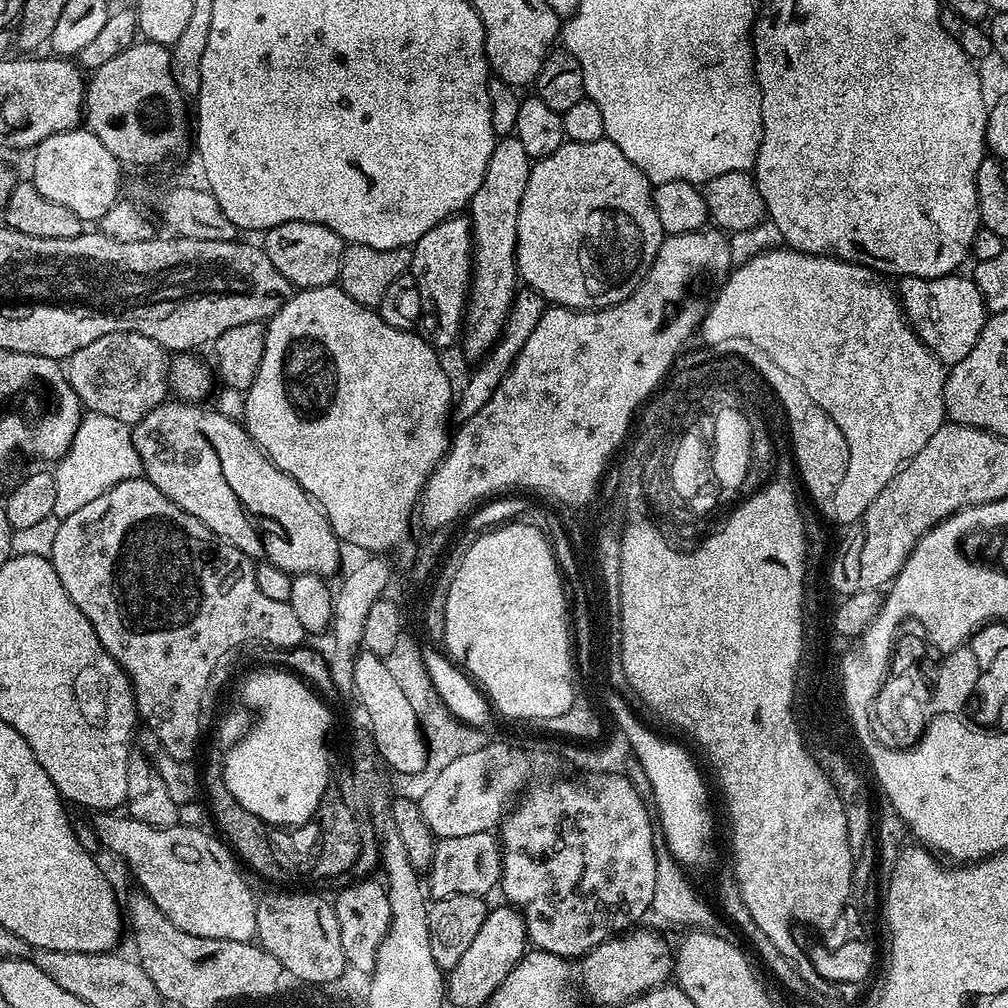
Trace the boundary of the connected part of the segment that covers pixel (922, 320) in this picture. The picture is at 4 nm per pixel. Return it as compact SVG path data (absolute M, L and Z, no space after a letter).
M960 275L938 278L906 276L899 281L900 288L898 284L898 299L908 324L945 366L962 362L962 358L974 350L974 342L978 342L978 334L982 334L984 321L990 315L978 286L967 275Z

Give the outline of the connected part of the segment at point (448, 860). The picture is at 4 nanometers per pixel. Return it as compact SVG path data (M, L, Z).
M492 832L462 834L462 838L437 839L432 863L426 869L426 888L436 900L448 896L487 897L491 888L500 883L500 857L502 845Z

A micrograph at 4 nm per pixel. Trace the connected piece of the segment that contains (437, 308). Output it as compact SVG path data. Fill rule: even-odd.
M467 215L448 216L434 230L426 230L416 244L411 245L412 276L418 282L418 294L422 298L422 314L418 325L419 335L433 348L445 350L457 343L464 323L464 305L468 302L468 286L472 282L472 222Z

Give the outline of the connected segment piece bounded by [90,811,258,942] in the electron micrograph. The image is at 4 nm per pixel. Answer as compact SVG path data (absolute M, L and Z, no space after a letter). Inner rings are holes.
M115 811L97 812L91 817L93 830L97 832L100 840L101 849L113 852L116 856L121 856L128 863L128 868L132 871L135 883L143 892L154 902L154 906L158 906L158 910L162 910L162 914L166 914L166 918L170 918L170 922L174 922L174 926L178 926L178 930L182 930L191 936L205 936L206 938L218 938L219 940L229 940L230 942L252 942L256 940L256 902L257 893L252 893L250 885L244 881L244 876L240 873L241 865L238 863L237 857L231 848L224 843L219 835L213 834L211 831L203 832L200 828L184 828L183 823L175 824L173 828L155 828L154 826L146 826L146 822L138 822L134 817L121 814Z

